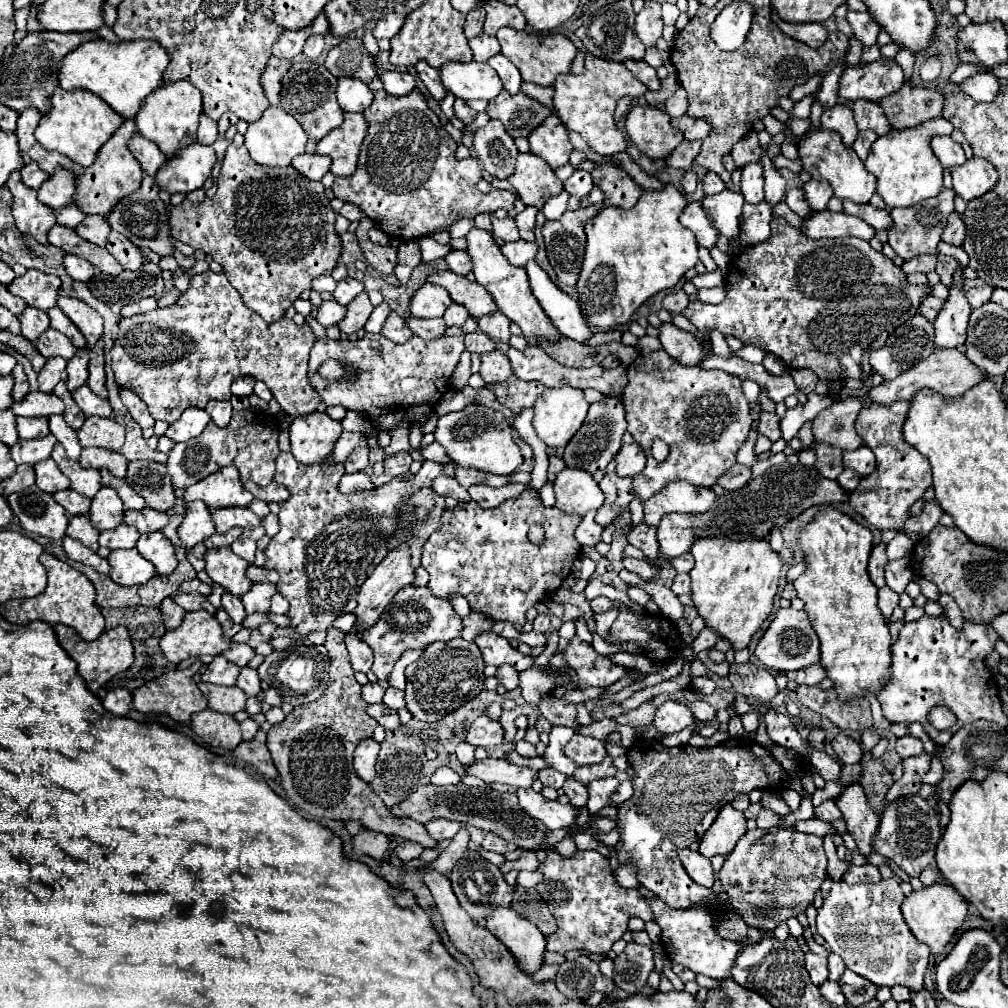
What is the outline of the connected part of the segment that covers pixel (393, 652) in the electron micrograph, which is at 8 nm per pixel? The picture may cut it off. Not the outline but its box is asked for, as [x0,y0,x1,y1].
[362,585,462,681]

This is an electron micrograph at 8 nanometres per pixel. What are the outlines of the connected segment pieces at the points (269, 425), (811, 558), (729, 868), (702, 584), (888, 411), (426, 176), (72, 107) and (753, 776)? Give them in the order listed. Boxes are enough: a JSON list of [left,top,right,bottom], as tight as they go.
[[166,409,280,489],[794,507,892,701],[718,829,826,933],[690,539,782,651],[850,403,932,529],[332,89,514,241],[36,85,124,167],[618,737,788,913]]

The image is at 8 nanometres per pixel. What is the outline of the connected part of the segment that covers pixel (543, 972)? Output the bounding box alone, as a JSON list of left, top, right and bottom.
[534,965,558,983]

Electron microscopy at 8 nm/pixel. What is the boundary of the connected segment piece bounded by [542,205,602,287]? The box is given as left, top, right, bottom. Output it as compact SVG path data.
M602 205L598 207L584 207L584 209L576 209L576 211L564 211L560 219L556 221L546 221L546 225L542 227L542 235L544 235L544 243L546 243L546 253L548 259L554 267L554 271L558 273L558 279L570 287L576 285L580 269L582 269L582 257L584 257L584 223L588 219L594 217L596 211L600 211Z

